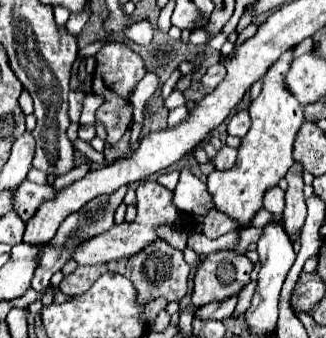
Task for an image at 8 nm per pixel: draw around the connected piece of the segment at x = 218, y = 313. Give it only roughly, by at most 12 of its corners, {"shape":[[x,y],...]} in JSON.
{"shape":[[237,295],[203,305],[195,319],[225,319],[235,311]]}

